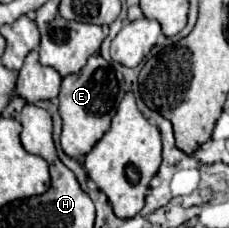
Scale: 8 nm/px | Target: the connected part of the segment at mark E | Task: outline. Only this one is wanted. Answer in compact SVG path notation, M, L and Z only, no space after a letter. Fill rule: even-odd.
M99 53L91 55L87 65L77 75L73 73L63 77L61 93L59 93L59 115L63 119L61 147L69 157L81 161L93 149L93 145L105 135L117 111L119 93L121 89L115 71Z

